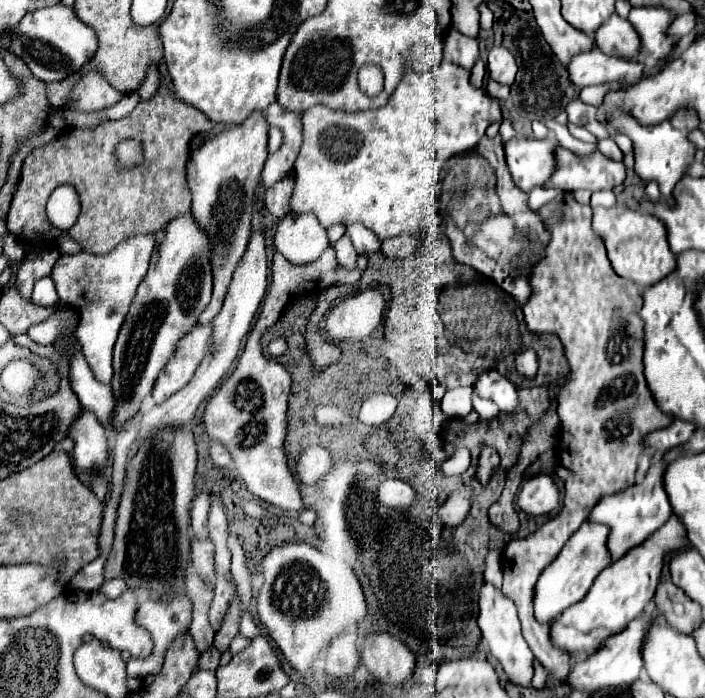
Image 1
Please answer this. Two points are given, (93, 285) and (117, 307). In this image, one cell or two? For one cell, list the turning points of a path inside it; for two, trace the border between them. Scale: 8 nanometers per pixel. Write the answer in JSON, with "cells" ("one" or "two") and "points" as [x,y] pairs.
{"cells":"one","points":[[112,289]]}

